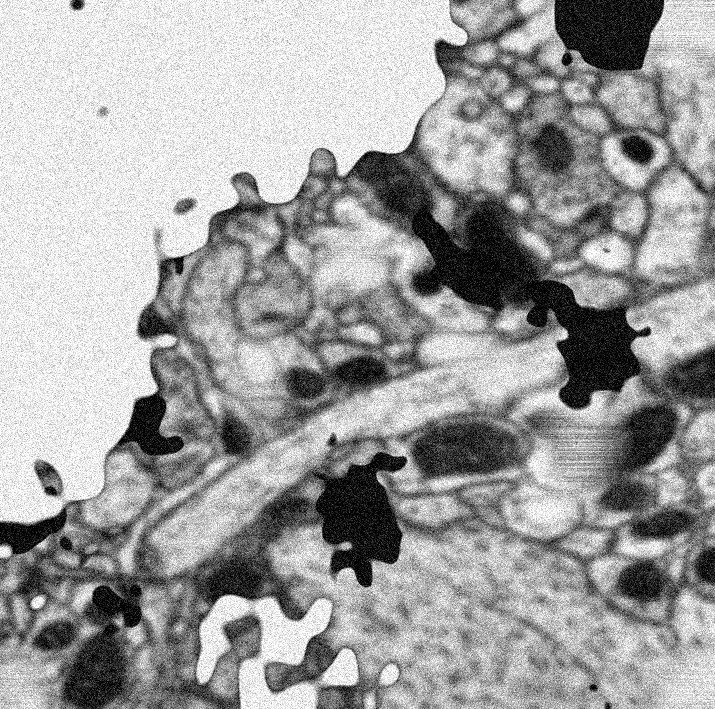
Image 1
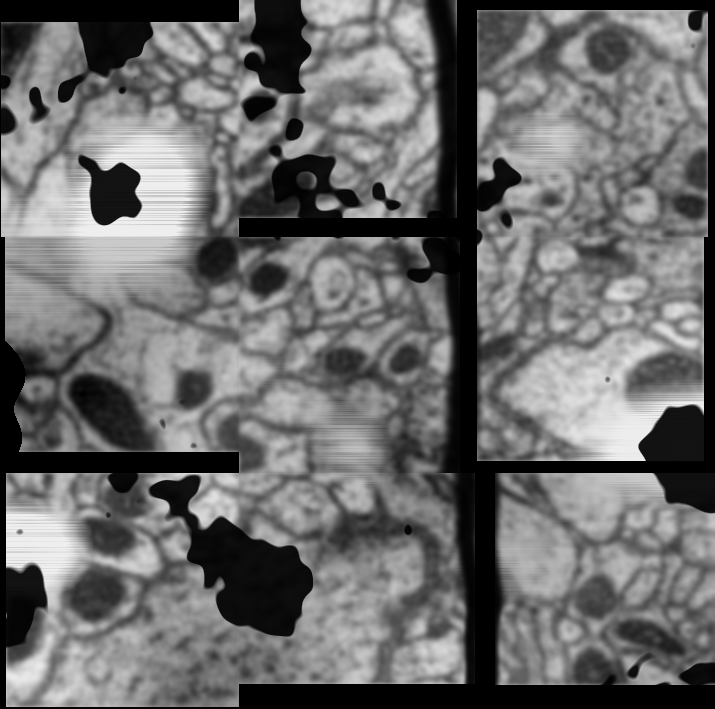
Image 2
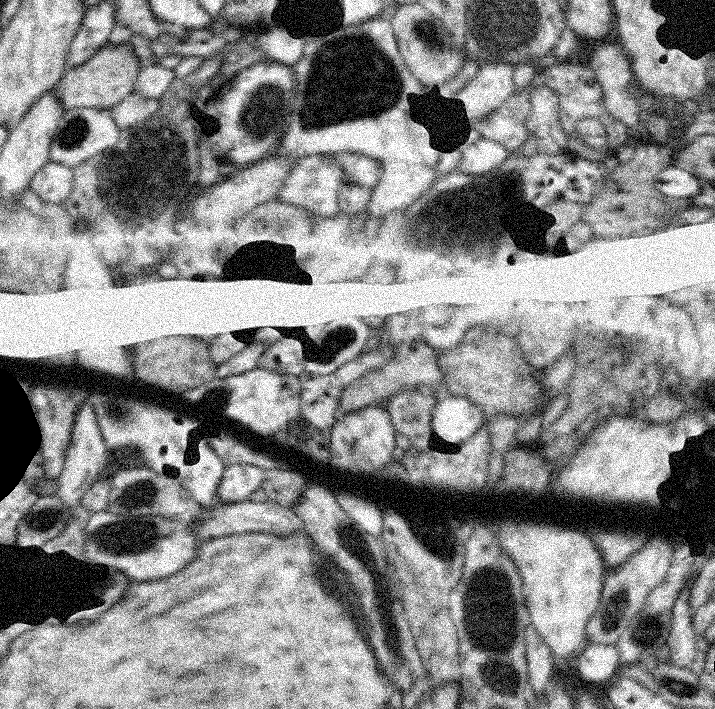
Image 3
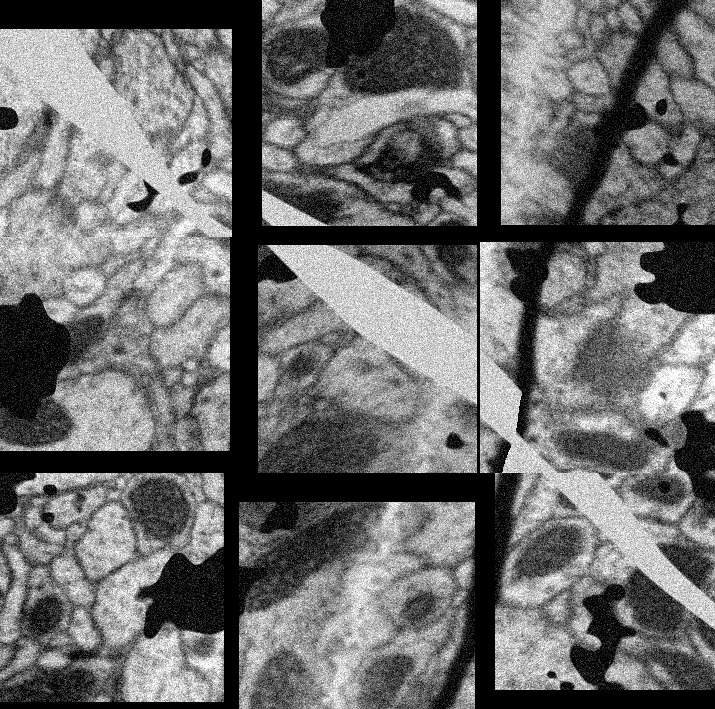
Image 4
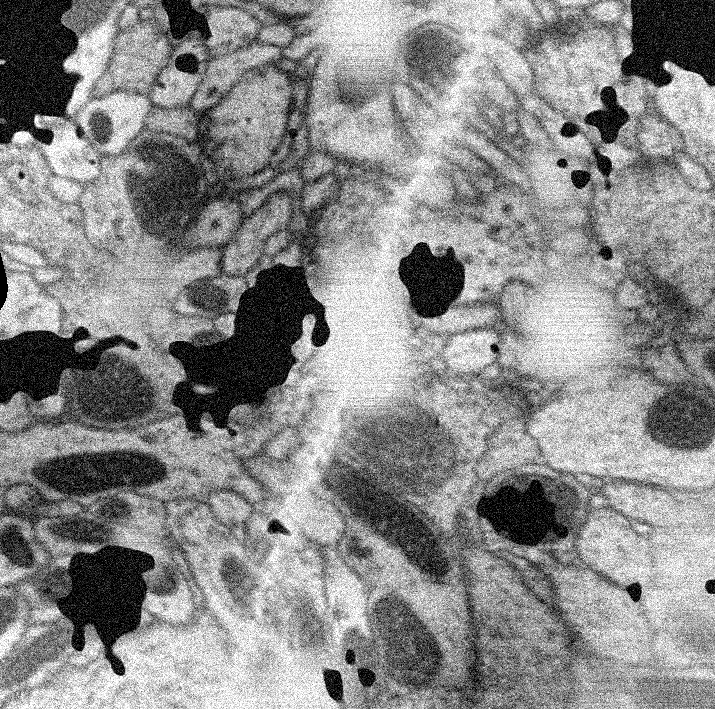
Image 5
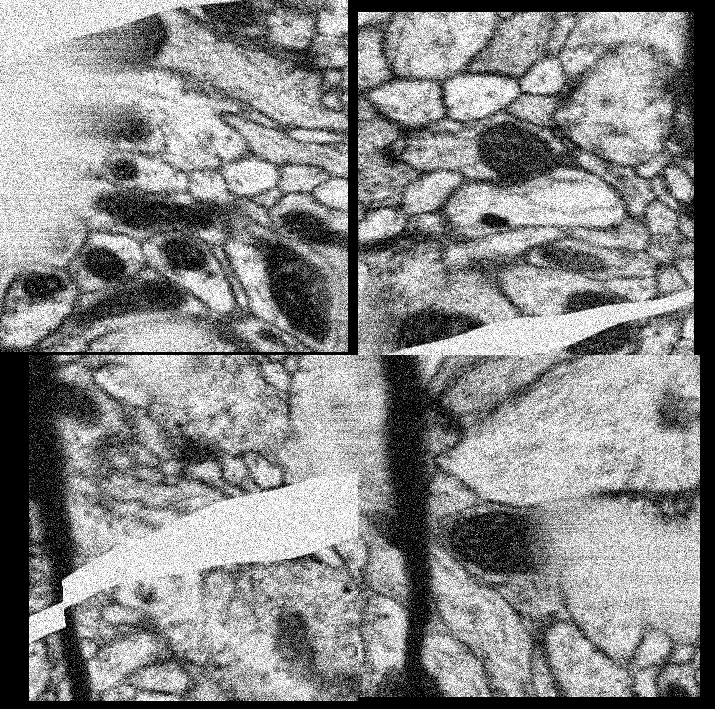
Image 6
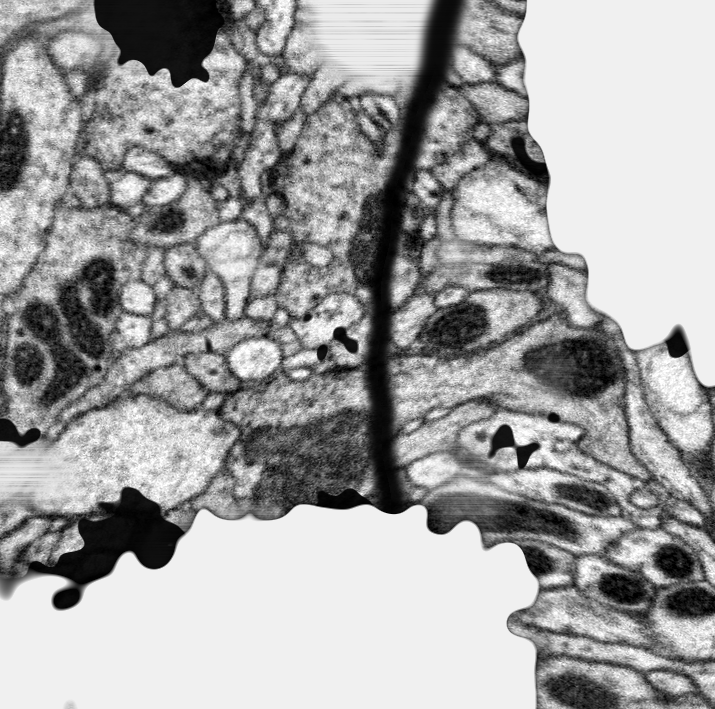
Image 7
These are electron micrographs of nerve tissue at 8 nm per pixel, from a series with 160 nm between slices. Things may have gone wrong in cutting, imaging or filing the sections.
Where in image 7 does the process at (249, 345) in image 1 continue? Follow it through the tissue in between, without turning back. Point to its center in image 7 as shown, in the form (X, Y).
(255, 359)

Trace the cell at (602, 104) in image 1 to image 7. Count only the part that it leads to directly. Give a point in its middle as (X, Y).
(496, 35)

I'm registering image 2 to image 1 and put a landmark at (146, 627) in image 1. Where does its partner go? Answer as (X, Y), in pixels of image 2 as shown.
(549, 625)

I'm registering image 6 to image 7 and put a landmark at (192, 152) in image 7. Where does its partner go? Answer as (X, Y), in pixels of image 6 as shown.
(205, 448)

